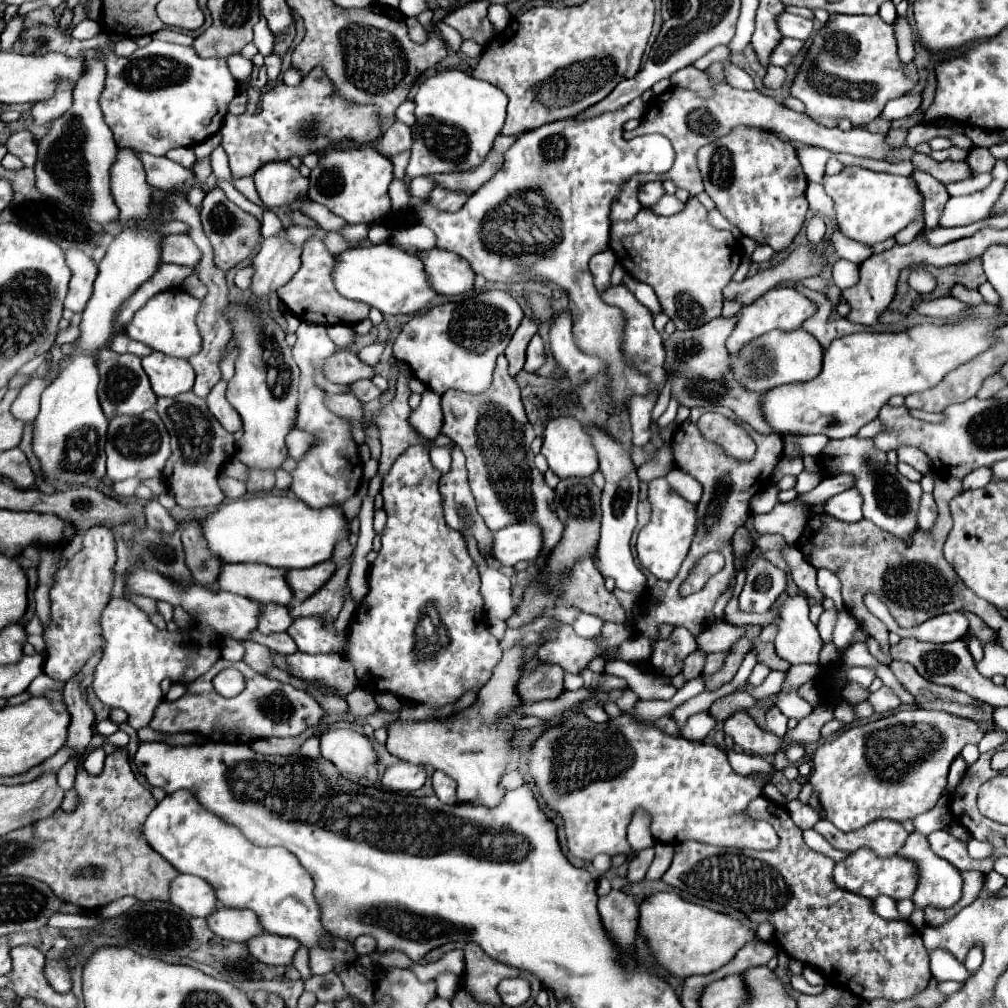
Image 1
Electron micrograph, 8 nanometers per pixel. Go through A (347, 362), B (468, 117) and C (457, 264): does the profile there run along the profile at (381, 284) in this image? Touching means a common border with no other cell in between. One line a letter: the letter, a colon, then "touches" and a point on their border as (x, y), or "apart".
A: apart
B: apart
C: touches (425, 274)

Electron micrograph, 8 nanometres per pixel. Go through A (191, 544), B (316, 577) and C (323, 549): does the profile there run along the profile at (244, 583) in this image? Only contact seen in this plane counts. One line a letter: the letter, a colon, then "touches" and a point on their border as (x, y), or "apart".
A: touches (217, 573)
B: touches (288, 586)
C: touches (255, 562)

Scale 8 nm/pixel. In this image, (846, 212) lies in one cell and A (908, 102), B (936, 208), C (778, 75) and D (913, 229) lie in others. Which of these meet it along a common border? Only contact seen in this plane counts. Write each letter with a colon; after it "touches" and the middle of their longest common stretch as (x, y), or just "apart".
A: apart
B: touches (919, 190)
C: apart
D: touches (910, 223)

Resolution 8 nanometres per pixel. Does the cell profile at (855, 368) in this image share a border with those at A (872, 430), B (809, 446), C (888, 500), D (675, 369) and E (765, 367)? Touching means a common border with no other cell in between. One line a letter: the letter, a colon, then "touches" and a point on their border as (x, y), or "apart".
A: touches (865, 424)
B: touches (814, 434)
C: touches (842, 438)
D: touches (763, 415)
E: touches (799, 382)

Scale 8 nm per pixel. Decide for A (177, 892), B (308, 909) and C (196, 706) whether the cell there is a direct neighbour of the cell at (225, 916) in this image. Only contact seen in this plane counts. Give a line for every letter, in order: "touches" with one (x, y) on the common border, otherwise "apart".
A: touches (211, 912)
B: touches (246, 908)
C: apart

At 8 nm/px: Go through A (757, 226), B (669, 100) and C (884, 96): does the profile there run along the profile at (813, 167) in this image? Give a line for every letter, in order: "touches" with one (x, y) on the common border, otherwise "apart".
A: touches (801, 165)
B: touches (817, 146)
C: apart

